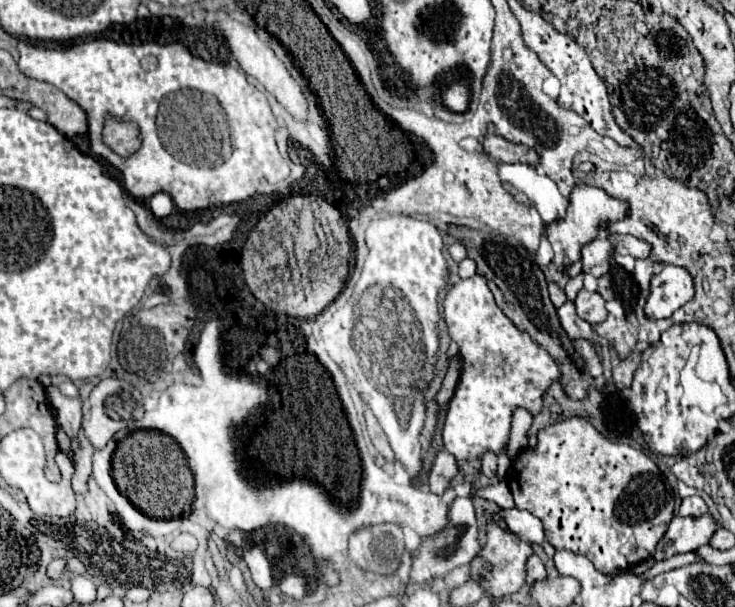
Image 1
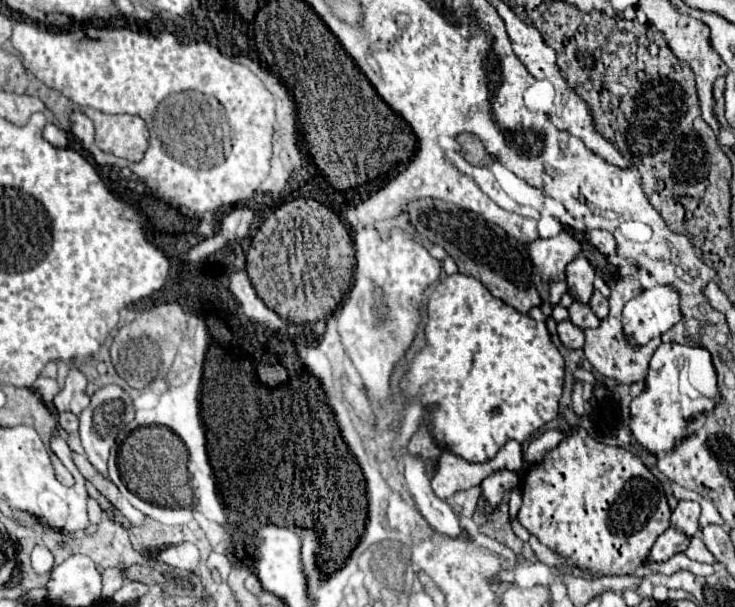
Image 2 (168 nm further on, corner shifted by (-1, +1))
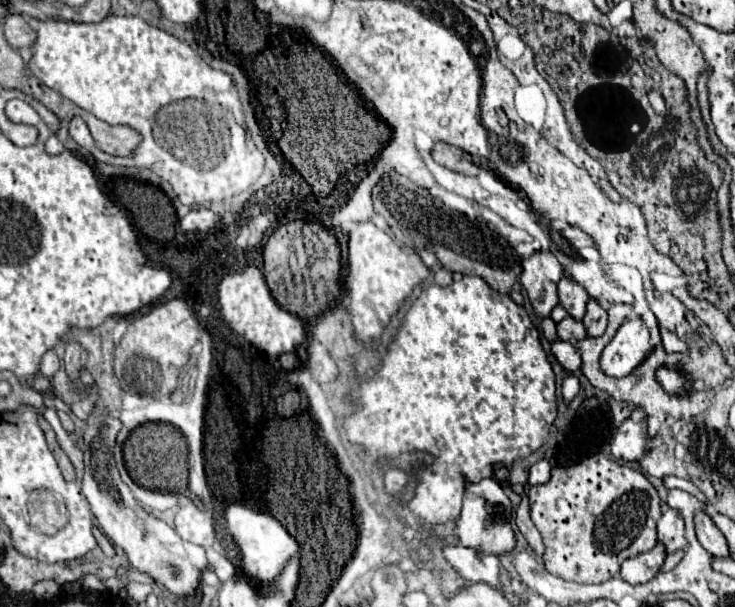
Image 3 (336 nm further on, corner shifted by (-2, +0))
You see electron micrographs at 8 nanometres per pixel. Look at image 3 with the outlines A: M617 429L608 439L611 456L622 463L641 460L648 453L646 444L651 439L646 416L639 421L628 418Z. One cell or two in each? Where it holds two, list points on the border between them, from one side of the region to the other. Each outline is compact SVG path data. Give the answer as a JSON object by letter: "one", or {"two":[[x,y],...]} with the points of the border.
{"A":"one"}

